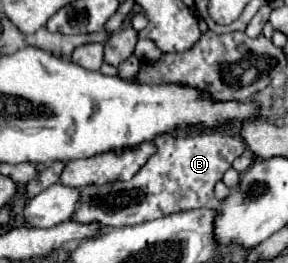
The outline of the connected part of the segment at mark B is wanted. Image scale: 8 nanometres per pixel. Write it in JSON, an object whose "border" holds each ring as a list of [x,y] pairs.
{"border":[[[206,131],[196,135],[164,133],[154,139],[154,145],[158,151],[130,181],[84,187],[72,219],[80,223],[98,221],[104,227],[126,227],[160,219],[170,213],[206,207],[214,197],[214,185],[232,167],[232,161],[246,149],[242,139],[222,131]]]}

